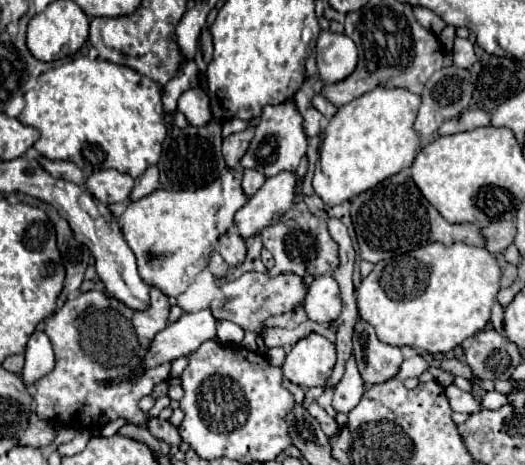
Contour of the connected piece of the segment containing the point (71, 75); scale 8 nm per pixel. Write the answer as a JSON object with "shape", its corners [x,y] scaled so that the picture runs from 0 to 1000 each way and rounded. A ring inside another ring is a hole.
{"shape":[[[162,118],[78,157],[70,170],[70,187],[48,200],[48,234],[40,239],[36,260],[74,282],[78,295],[63,316],[86,342],[139,346],[166,376],[192,363],[223,363],[227,372],[242,372],[257,385],[269,381],[284,355],[295,355],[303,346],[307,312],[318,286],[310,260],[307,191],[291,170],[280,170],[257,148],[196,127],[173,131]]]}

